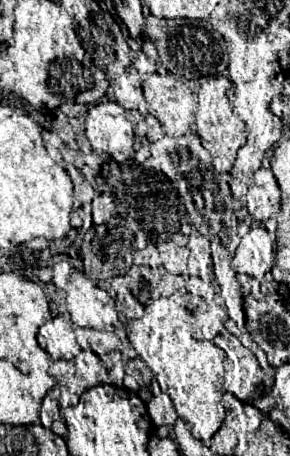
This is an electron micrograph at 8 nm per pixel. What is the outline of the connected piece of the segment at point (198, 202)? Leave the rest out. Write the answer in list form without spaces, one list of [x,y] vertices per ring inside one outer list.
[[[190,131],[182,137],[162,137],[160,141],[150,143],[150,157],[156,161],[160,171],[174,183],[178,189],[182,203],[186,211],[192,217],[192,223],[196,225],[198,233],[210,241],[210,257],[214,265],[214,279],[218,283],[220,295],[226,301],[228,317],[236,323],[236,327],[246,329],[246,319],[244,319],[244,299],[242,299],[242,289],[236,281],[236,271],[230,265],[230,259],[234,255],[234,249],[238,245],[238,235],[236,235],[236,217],[230,207],[230,193],[224,175],[216,173],[216,169],[210,163],[208,151],[200,145],[198,137]]]

